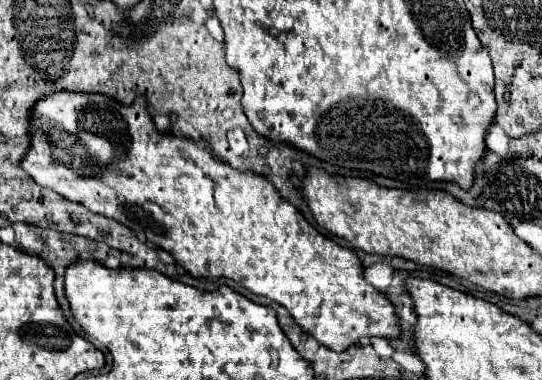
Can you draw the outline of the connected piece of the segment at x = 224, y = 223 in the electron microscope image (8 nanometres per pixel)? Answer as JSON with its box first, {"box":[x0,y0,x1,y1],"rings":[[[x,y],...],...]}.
{"box":[22,92,400,352],"rings":[[[58,92],[40,100],[32,112],[32,146],[22,160],[22,168],[40,186],[96,214],[122,222],[150,244],[166,250],[194,278],[208,278],[212,282],[230,278],[246,290],[278,302],[304,332],[334,352],[344,352],[372,336],[386,340],[400,336],[396,308],[364,280],[364,266],[354,250],[342,248],[320,234],[266,178],[214,160],[192,138],[158,134],[146,112],[144,96],[138,96],[130,106],[122,106],[104,94],[80,92]]]}

